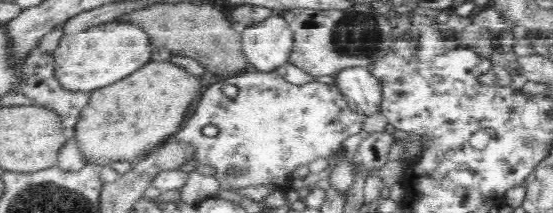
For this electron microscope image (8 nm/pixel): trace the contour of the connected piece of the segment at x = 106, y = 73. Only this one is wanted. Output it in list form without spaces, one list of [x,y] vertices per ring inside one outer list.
[[[105,23],[85,33],[62,37],[54,56],[55,81],[67,93],[91,94],[142,70],[152,57],[148,37],[138,27]]]

